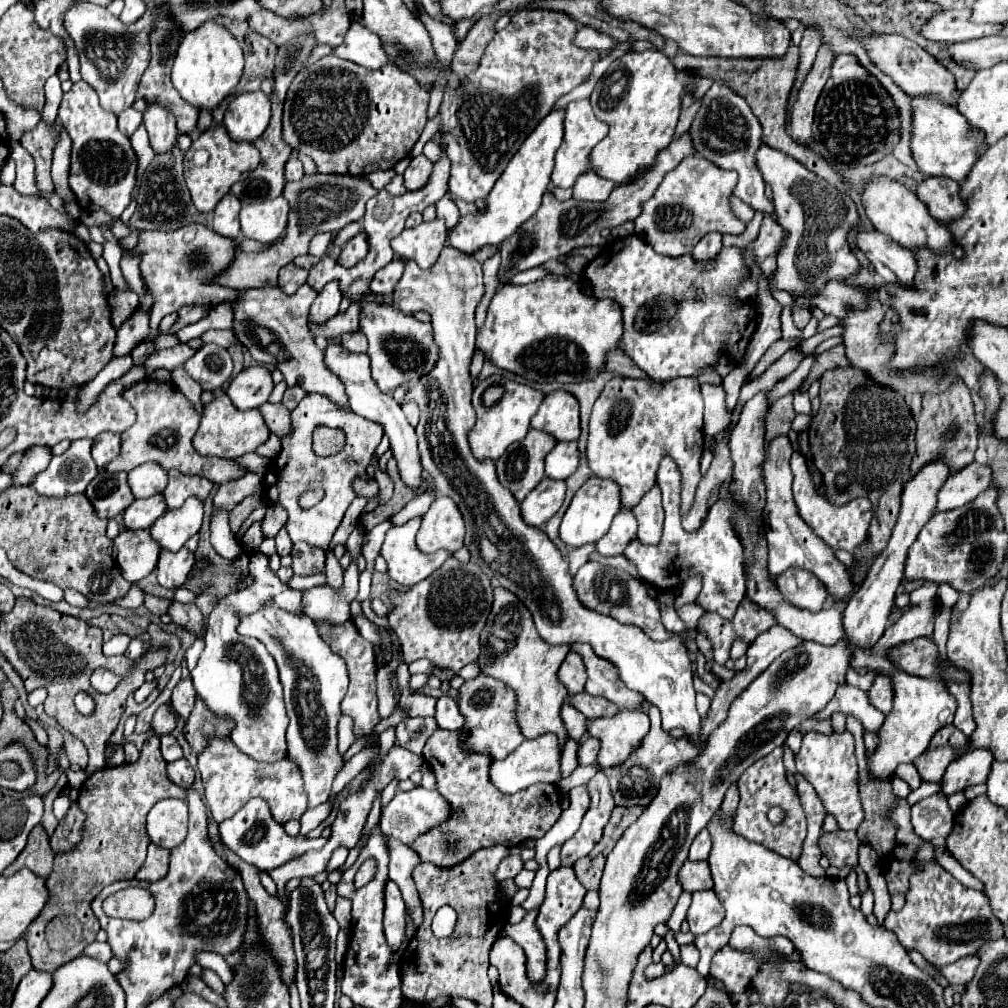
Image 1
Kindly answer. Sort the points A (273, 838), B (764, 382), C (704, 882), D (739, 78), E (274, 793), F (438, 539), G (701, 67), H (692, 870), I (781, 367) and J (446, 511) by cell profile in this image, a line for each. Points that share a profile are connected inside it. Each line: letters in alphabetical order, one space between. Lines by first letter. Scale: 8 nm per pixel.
A
B I
C H
D G
E
F J

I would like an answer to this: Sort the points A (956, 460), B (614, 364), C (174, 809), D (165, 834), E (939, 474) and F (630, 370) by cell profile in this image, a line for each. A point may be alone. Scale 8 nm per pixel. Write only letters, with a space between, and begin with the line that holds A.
A
B F
C D
E

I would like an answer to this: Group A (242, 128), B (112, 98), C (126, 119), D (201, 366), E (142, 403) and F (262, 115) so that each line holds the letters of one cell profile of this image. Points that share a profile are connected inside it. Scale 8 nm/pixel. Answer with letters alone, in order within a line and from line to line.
A F
B
C
D
E

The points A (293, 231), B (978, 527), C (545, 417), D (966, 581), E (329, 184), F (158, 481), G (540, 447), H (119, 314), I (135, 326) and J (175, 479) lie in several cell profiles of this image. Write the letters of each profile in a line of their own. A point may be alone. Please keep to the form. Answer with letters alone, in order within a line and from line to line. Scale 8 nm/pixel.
A E
B D
C
F
G
H
I
J

